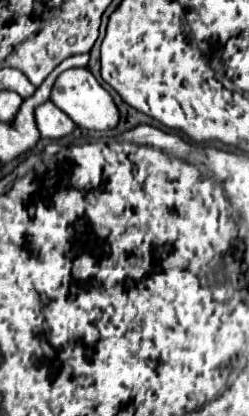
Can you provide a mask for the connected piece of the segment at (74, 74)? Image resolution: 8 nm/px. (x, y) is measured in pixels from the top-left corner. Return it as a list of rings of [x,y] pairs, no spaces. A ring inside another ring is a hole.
[[[72,68],[66,70],[58,76],[58,80],[54,82],[50,100],[70,116],[70,120],[80,126],[80,128],[88,128],[88,130],[110,130],[118,124],[118,108],[112,100],[112,96],[96,82],[96,78],[92,76],[92,72],[88,68]]]

